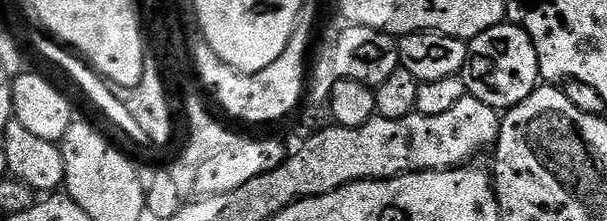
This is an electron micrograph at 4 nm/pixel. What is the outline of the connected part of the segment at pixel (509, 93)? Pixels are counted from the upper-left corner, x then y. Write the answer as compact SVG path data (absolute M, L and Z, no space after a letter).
M503 21L469 40L464 78L467 92L489 107L509 109L524 101L540 86L538 58L529 30Z

